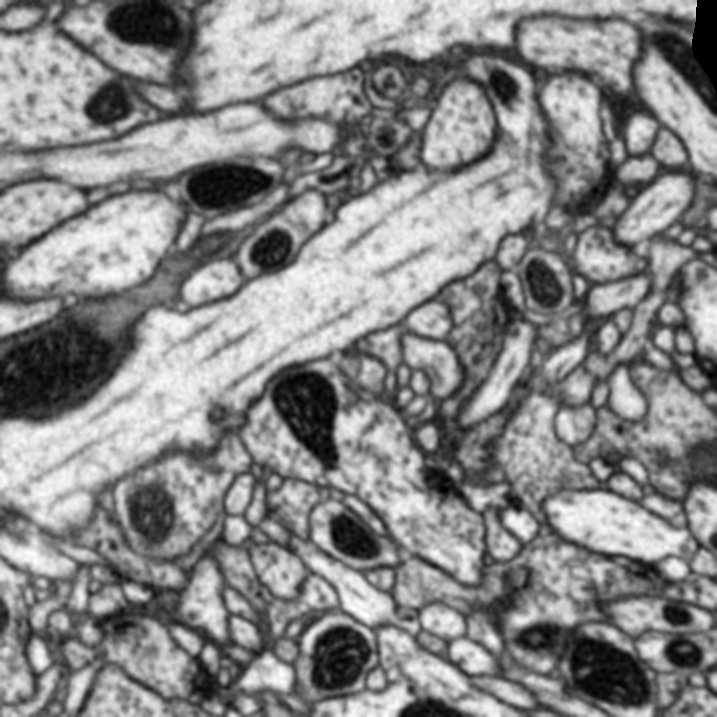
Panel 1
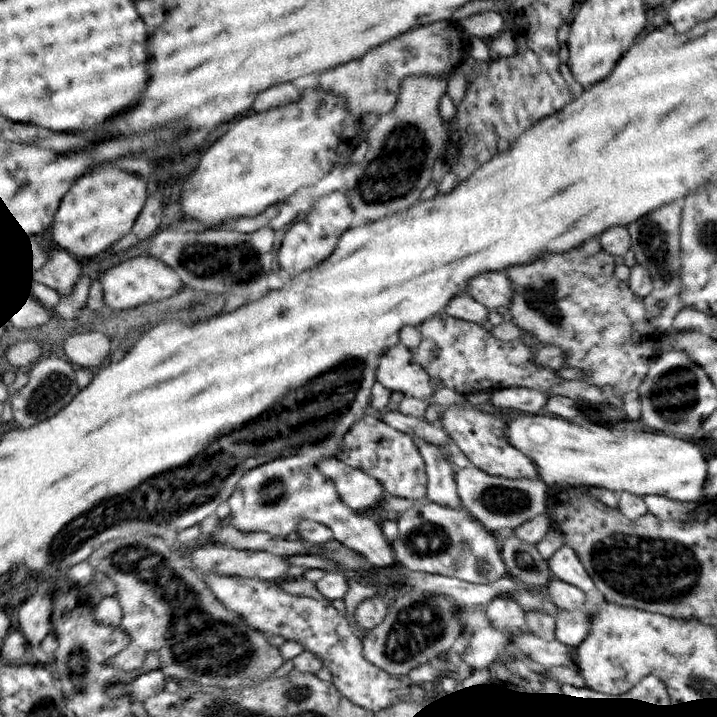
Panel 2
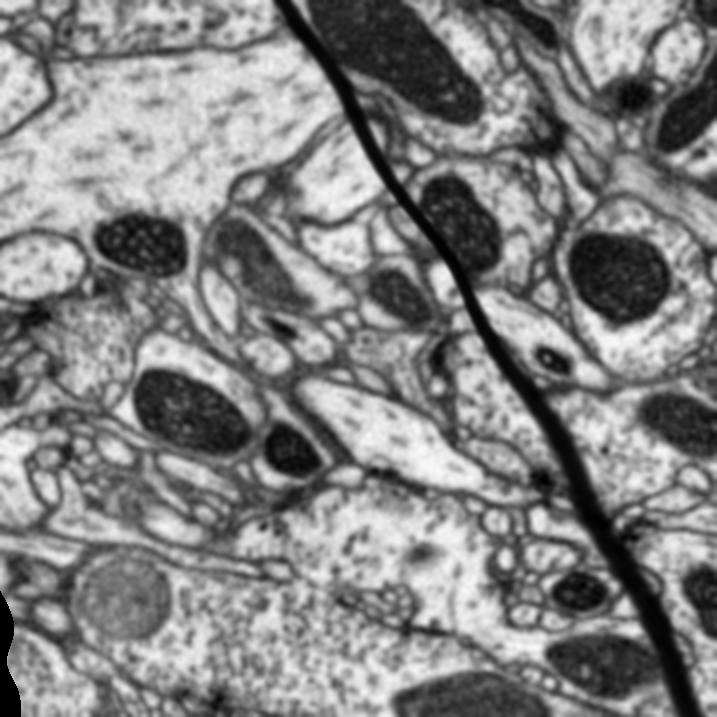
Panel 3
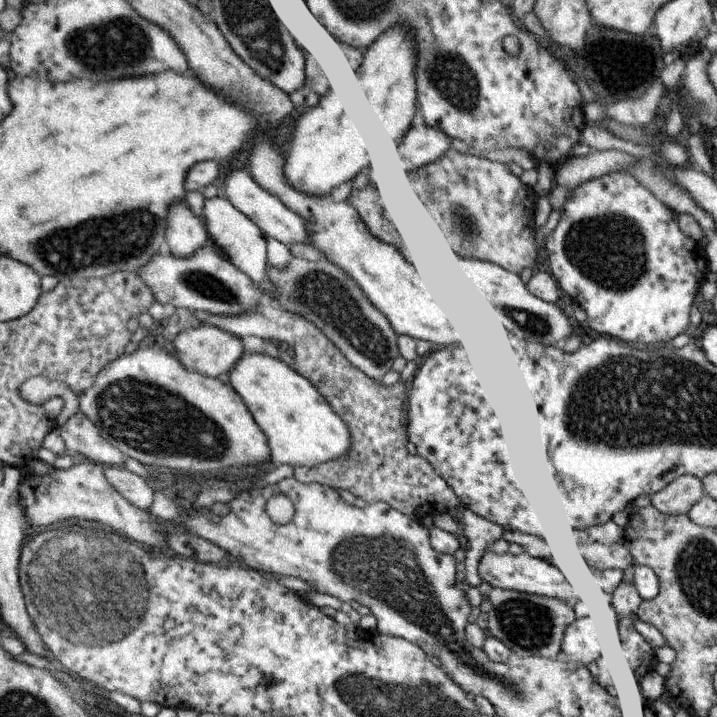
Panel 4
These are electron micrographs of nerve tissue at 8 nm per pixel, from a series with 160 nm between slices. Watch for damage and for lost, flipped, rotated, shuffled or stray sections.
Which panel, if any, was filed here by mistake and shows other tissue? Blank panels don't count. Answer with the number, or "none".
none

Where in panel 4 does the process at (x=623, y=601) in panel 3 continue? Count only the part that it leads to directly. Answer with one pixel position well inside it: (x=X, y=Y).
(x=582, y=642)

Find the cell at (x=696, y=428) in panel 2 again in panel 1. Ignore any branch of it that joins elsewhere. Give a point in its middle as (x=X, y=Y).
(x=573, y=425)

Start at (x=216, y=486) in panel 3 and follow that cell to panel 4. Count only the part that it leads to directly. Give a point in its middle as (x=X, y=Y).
(x=79, y=436)

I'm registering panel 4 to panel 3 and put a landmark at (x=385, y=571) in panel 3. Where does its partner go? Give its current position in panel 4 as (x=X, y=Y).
(x=344, y=573)

